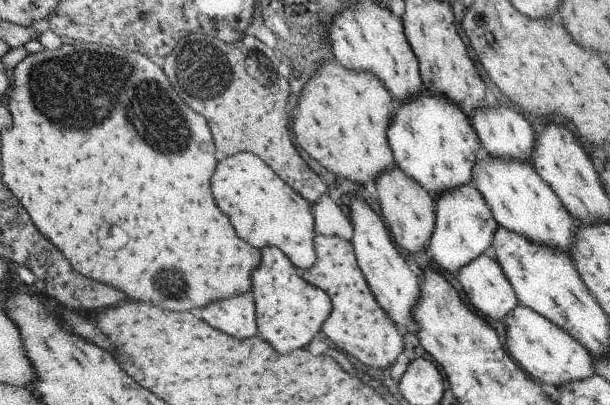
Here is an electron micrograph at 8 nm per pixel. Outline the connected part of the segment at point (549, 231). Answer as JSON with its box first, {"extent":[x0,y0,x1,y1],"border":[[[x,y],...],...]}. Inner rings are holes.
{"extent":[470,157,577,252],"border":[[[497,157],[481,158],[473,163],[470,180],[499,227],[520,234],[531,242],[568,252],[577,223],[529,162]]]}

